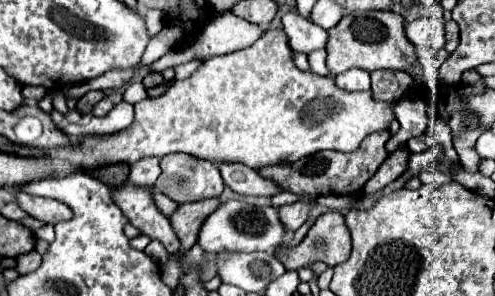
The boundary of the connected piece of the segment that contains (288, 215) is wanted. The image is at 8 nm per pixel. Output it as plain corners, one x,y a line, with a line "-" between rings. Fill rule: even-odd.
294,202
294,204
286,204
286,206
280,206
278,208
278,214
280,214
280,222
284,226
284,230
298,230
306,218
308,218
308,210
310,210
310,202

